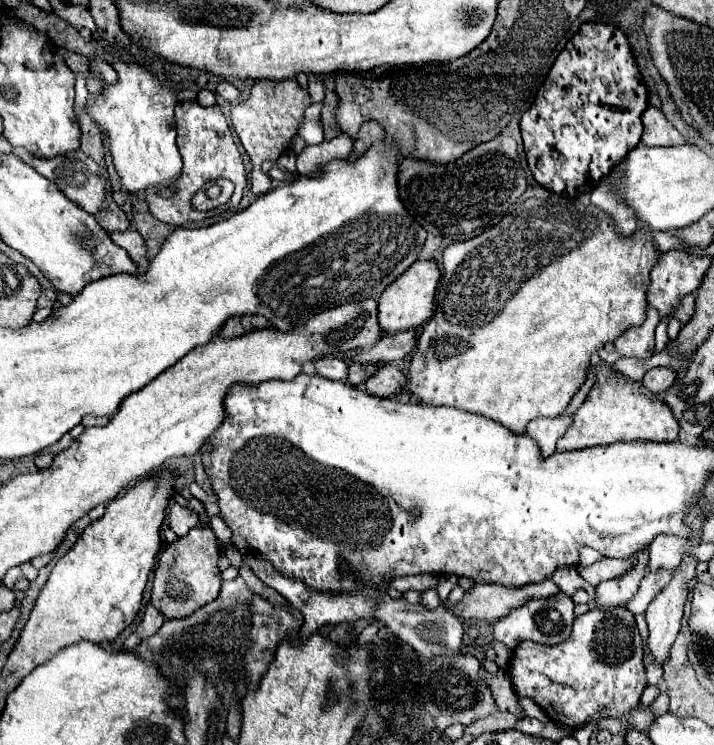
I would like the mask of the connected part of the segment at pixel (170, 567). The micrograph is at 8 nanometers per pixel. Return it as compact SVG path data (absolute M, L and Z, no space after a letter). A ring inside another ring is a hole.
M205 526L193 528L185 538L167 544L157 560L151 604L155 604L159 612L163 612L163 618L185 618L197 608L213 602L221 590L221 572L217 560L217 538L213 530Z

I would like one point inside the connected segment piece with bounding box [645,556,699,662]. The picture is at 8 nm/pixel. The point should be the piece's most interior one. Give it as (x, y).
(664, 614)

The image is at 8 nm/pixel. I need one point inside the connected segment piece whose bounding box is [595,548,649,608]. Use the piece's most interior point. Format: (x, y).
(613, 592)

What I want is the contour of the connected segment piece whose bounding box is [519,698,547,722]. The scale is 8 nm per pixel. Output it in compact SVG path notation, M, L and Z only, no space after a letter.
M519 698L519 702L521 702L521 706L523 706L523 710L525 710L527 716L533 716L533 718L537 718L537 720L541 720L541 722L547 722L547 716L541 716L539 706L533 704L529 698L527 698L527 700L525 700L525 698Z

